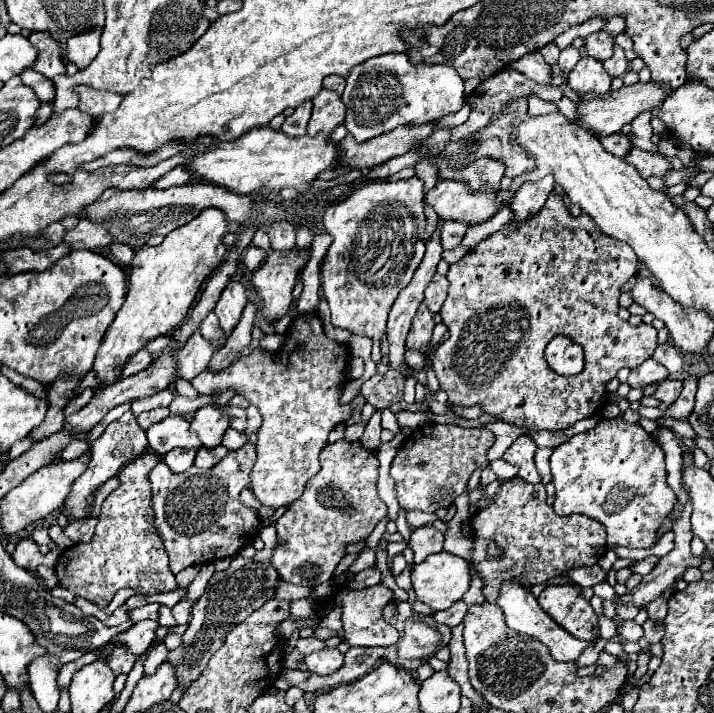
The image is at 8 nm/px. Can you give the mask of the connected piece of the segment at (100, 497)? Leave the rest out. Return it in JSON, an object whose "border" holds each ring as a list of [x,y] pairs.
{"border":[[[112,477],[112,479],[108,479],[108,481],[96,491],[96,499],[94,499],[94,507],[92,507],[92,517],[96,517],[96,515],[100,513],[100,507],[102,507],[102,503],[104,503],[104,499],[106,499],[116,487],[118,487],[118,477]]]}

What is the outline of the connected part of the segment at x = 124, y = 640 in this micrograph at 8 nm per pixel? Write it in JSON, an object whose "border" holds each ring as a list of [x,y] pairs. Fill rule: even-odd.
{"border":[[[138,621],[128,631],[112,637],[112,643],[124,645],[128,649],[128,653],[140,657],[154,643],[154,639],[156,639],[156,633],[154,633],[156,627],[158,627],[158,621]]]}

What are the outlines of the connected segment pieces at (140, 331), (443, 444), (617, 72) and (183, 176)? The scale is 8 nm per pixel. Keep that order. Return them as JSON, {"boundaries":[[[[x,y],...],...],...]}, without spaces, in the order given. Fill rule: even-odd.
{"boundaries":[[[[204,209],[188,225],[182,225],[180,229],[168,233],[164,243],[156,247],[144,245],[136,251],[132,259],[126,301],[116,313],[114,323],[104,333],[104,339],[96,351],[94,373],[100,381],[100,387],[116,383],[126,361],[136,355],[136,351],[140,351],[148,341],[178,329],[186,321],[188,309],[194,303],[202,281],[222,263],[222,257],[226,253],[222,235],[228,231],[236,233],[238,225],[228,223],[220,209]]],[[[428,423],[410,433],[410,437],[402,443],[398,455],[392,461],[390,475],[396,481],[398,491],[398,503],[404,511],[424,511],[424,513],[436,513],[440,507],[450,507],[458,495],[466,489],[466,483],[474,469],[485,469],[488,465],[486,451],[494,443],[494,435],[486,429],[464,429],[458,425],[440,425],[440,423]]],[[[616,45],[614,47],[614,55],[608,61],[604,61],[604,67],[606,67],[606,71],[608,71],[610,77],[622,77],[628,71],[630,65],[628,65],[628,61],[624,57],[624,51]]],[[[178,165],[178,167],[174,167],[170,173],[166,173],[164,177],[160,177],[160,179],[156,179],[154,183],[152,183],[152,187],[154,189],[170,189],[170,187],[174,187],[174,185],[186,185],[186,183],[190,183],[190,173],[188,173],[188,169],[180,169],[182,165]]]]}

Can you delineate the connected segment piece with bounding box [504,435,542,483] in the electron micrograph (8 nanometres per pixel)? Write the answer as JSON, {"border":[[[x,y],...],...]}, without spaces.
{"border":[[[520,435],[512,445],[510,449],[506,451],[504,459],[512,465],[516,465],[520,471],[518,471],[518,477],[524,479],[526,483],[540,483],[542,477],[534,465],[534,453],[536,453],[536,443],[528,437],[528,435]]]}

